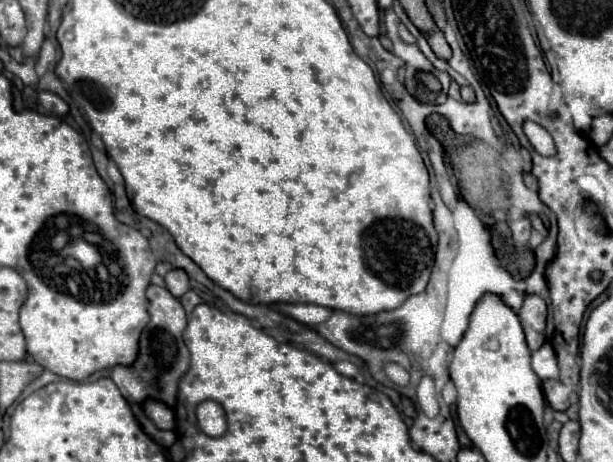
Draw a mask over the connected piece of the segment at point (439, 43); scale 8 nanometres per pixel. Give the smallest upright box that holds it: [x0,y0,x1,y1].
[429,35,451,59]

